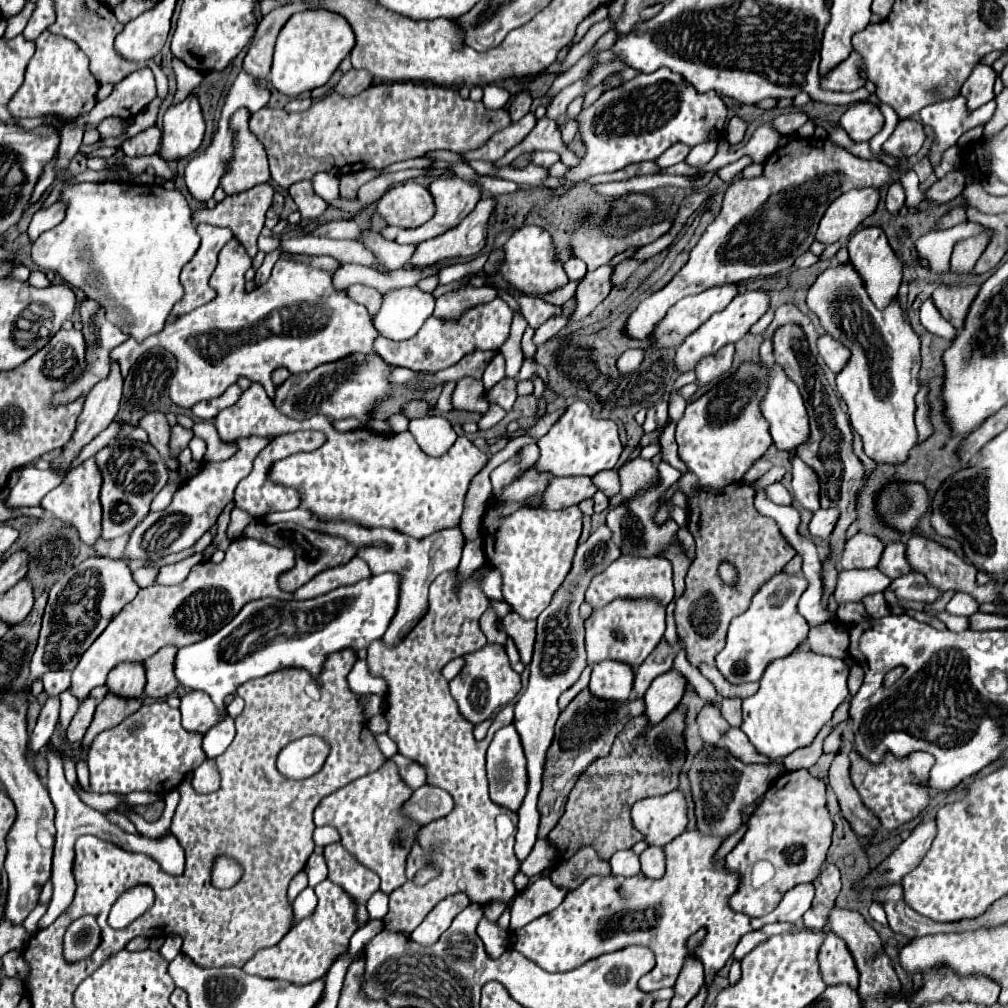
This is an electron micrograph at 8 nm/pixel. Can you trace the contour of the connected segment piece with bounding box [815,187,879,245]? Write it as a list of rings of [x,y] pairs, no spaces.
[[[871,187],[843,193],[827,207],[815,239],[827,245],[843,237],[849,237],[863,223],[863,219],[875,211],[877,203],[879,191]]]

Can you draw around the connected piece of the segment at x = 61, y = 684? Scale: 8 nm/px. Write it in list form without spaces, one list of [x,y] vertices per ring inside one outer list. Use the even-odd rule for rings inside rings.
[[[49,671],[43,675],[43,685],[47,695],[59,695],[71,685],[71,673],[69,671]]]

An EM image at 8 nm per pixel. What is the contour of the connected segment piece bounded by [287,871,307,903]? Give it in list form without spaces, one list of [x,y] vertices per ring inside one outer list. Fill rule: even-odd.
[[[301,871],[301,873],[297,873],[297,875],[293,877],[293,881],[289,883],[289,891],[287,891],[289,903],[293,903],[293,899],[295,899],[305,887],[307,887],[307,877],[305,877],[305,871]]]

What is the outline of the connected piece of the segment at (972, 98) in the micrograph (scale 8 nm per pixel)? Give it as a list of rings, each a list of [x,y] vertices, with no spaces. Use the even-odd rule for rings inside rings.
[[[979,63],[973,69],[971,77],[961,87],[961,95],[967,99],[969,109],[977,109],[977,107],[981,107],[983,103],[987,103],[987,101],[991,101],[995,97],[993,95],[995,79],[997,79],[997,73],[995,73],[995,69],[991,65]]]

